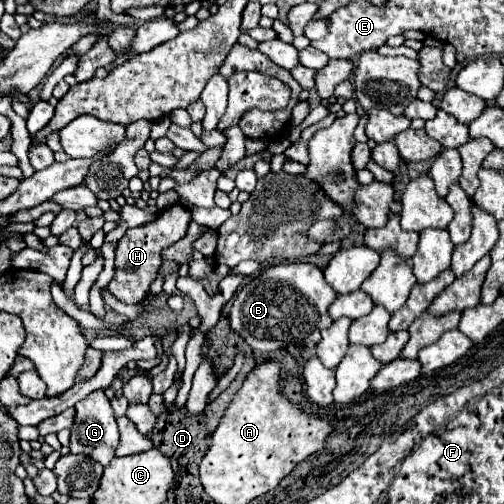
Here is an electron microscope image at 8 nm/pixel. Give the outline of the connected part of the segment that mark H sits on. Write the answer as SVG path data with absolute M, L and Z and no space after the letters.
M167 207L153 221L129 229L117 243L117 255L115 255L117 271L113 281L109 283L109 291L123 303L139 303L147 295L149 285L159 271L159 251L183 239L189 221L191 221L191 213L185 207Z

